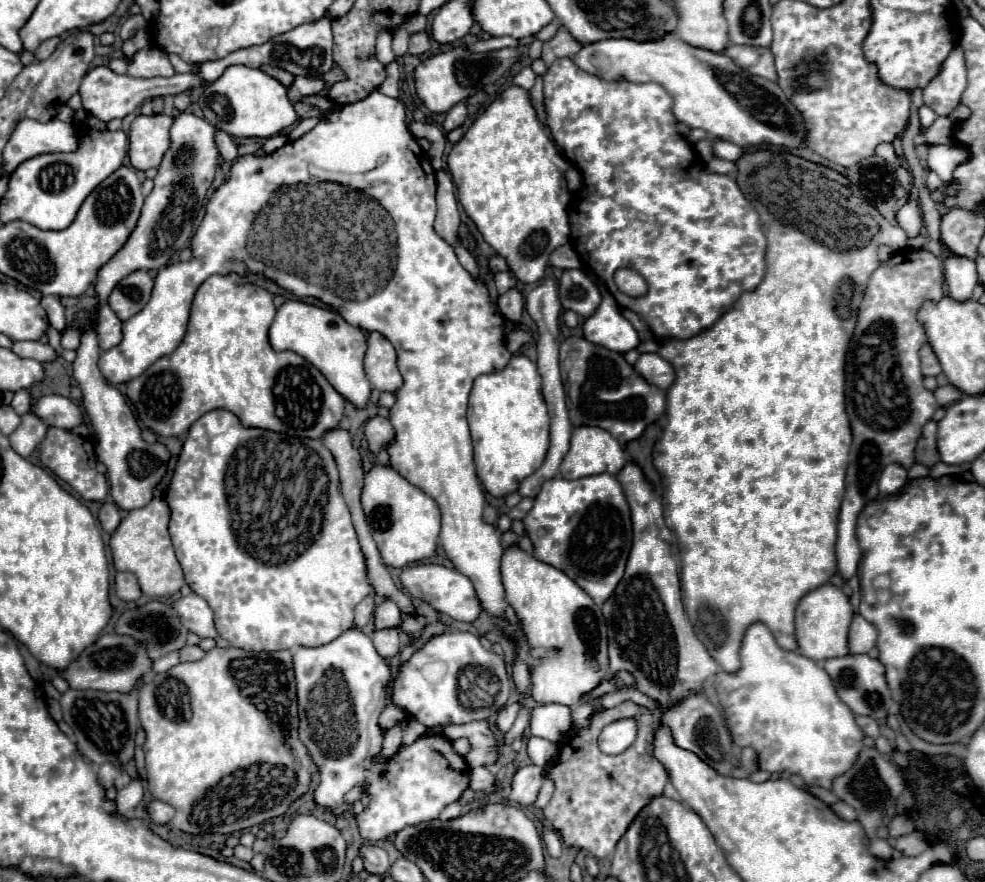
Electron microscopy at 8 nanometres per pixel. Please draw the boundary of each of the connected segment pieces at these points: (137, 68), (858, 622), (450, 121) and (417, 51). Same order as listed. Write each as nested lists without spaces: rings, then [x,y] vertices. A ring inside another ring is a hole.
[[[147,46],[133,54],[127,72],[135,78],[155,78],[155,76],[173,76],[175,68],[165,52],[161,52],[155,46]]]
[[[855,616],[849,630],[849,654],[867,654],[877,642],[877,630],[863,616]]]
[[[461,102],[461,104],[457,104],[457,106],[453,106],[453,108],[447,112],[445,122],[443,122],[445,132],[451,132],[451,130],[455,130],[457,126],[461,126],[461,124],[463,124],[463,120],[465,120],[465,116],[467,116],[467,108],[465,108],[465,104],[463,104],[463,102]]]
[[[425,30],[409,36],[409,54],[411,56],[421,56],[421,54],[429,52],[429,48],[431,48],[431,36]]]

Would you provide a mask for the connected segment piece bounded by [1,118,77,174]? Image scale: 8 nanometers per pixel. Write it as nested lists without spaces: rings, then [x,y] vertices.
[[[57,118],[49,122],[21,120],[3,150],[3,174],[13,172],[21,162],[43,152],[71,152],[77,148],[73,124]]]

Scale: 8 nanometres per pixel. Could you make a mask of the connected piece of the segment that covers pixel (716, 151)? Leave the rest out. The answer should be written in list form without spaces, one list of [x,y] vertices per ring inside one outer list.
[[[713,138],[713,156],[723,160],[737,160],[741,154],[743,154],[743,148],[739,148],[737,144],[723,138]]]

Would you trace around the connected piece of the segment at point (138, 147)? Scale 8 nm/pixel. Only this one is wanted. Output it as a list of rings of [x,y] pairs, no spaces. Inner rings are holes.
[[[139,114],[129,132],[129,160],[137,170],[157,168],[169,148],[169,128],[173,118],[167,114]]]

